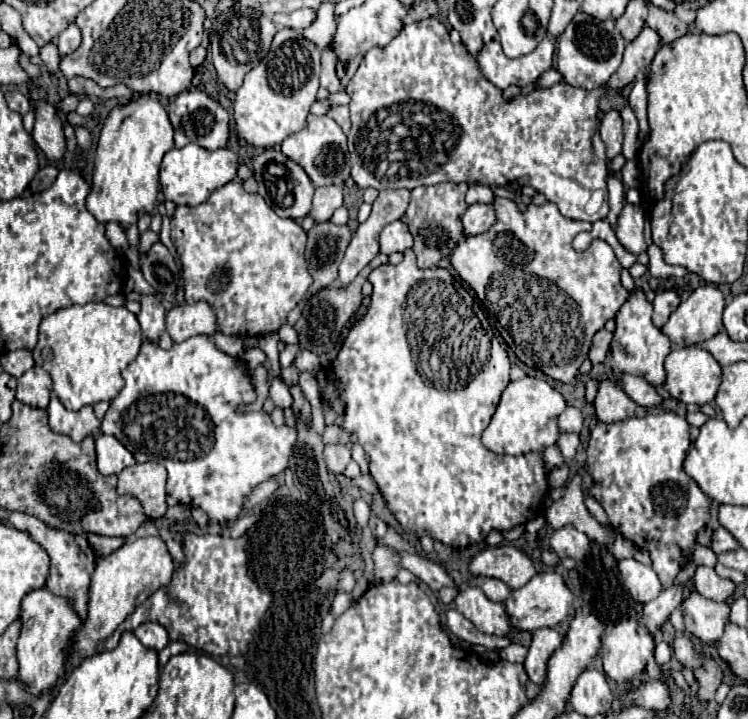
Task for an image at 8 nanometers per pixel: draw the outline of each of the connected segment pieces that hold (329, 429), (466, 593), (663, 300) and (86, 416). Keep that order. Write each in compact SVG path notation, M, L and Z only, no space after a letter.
M336 424L326 426L322 438L324 438L326 444L350 444L350 434L344 428L336 426Z
M464 588L454 598L454 604L456 610L464 614L482 634L506 636L510 632L510 622L504 604L488 600L480 588Z
M666 290L666 292L658 292L654 298L654 314L652 314L652 322L662 328L666 324L666 320L670 318L670 314L678 308L680 304L680 296L674 290Z
M54 396L48 406L48 416L50 416L50 428L58 434L72 438L74 442L82 442L86 436L100 432L100 420L94 416L92 406L82 406L80 410L72 412L66 410Z

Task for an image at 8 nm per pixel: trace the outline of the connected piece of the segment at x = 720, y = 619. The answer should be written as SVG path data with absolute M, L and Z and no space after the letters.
M690 592L690 596L686 596L678 608L682 612L684 626L692 636L708 646L718 644L730 612L724 602L714 602L698 592Z

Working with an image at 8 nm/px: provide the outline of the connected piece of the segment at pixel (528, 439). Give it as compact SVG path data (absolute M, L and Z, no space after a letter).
M526 376L518 382L510 382L502 392L500 404L482 432L482 442L488 450L496 454L508 456L522 456L528 452L544 452L544 448L552 446L560 432L558 432L558 416L566 408L566 402L558 390L542 379Z

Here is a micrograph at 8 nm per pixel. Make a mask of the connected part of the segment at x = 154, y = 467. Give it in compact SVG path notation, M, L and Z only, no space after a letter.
M144 462L124 468L118 474L118 494L138 498L144 514L158 520L166 514L166 470L158 462Z

